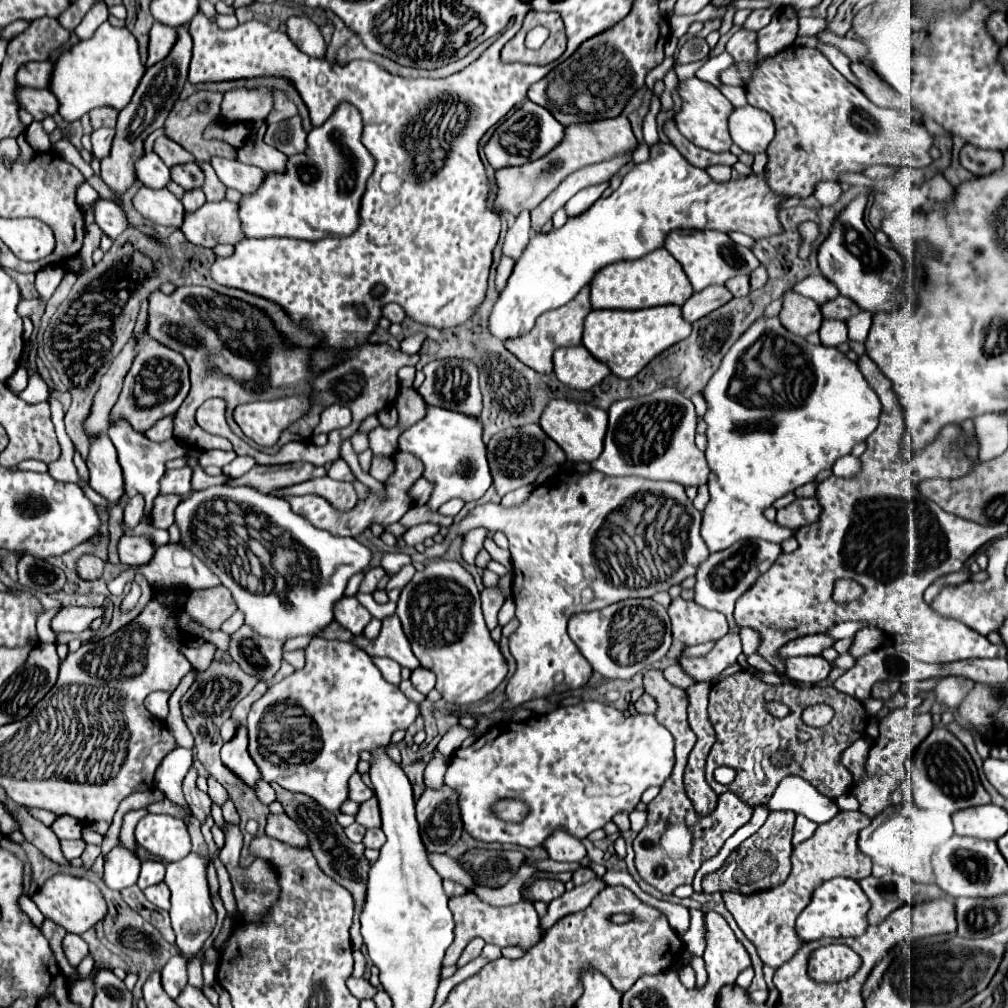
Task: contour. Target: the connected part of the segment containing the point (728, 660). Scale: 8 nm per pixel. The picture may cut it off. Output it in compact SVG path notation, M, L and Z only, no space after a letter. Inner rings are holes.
M725 634L715 648L701 658L679 658L683 670L693 676L697 682L715 682L723 670L737 662L741 654L741 638L739 634Z

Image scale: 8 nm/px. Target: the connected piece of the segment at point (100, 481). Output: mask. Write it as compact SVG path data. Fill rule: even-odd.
M107 434L97 436L97 440L89 440L87 468L91 488L113 504L117 504L123 494L123 476L121 466L117 462L115 446Z

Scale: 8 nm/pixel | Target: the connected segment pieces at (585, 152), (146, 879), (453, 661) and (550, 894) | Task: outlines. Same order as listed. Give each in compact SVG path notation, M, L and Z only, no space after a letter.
M625 116L599 120L593 124L573 124L565 130L565 138L557 148L553 148L553 152L523 166L497 170L497 212L511 212L515 216L523 210L531 212L533 208L537 208L537 204L541 204L541 200L545 200L557 188L557 184L561 184L575 170L603 160L611 160L613 156L621 156L621 152L631 152L635 144L637 140Z
M145 860L141 864L141 876L137 886L141 890L145 890L147 886L153 886L157 882L163 882L165 878L165 862L157 862L157 860Z
M435 560L433 572L415 574L399 596L397 616L421 666L435 672L435 690L443 700L459 706L475 704L505 680L507 660L489 634L479 590L461 562Z
M537 878L535 882L531 882L529 886L525 886L525 890L521 892L521 896L529 902L551 902L555 898L559 898L565 892L565 884L559 880L551 880L551 878Z

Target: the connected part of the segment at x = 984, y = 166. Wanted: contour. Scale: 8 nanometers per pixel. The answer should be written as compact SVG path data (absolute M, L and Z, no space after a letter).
M965 144L959 154L959 162L963 168L973 172L975 176L987 176L999 168L1003 168L1003 154L995 150L981 150L971 144Z

